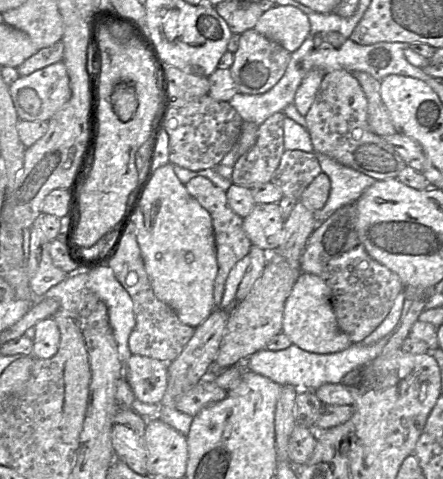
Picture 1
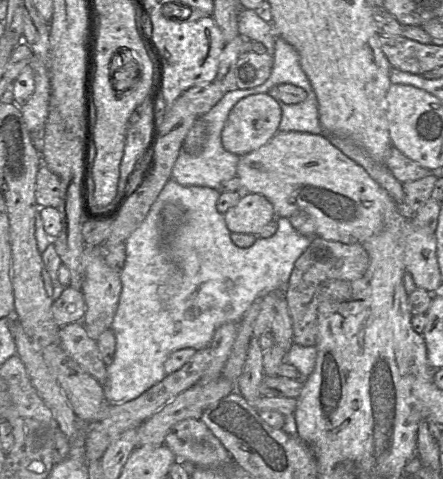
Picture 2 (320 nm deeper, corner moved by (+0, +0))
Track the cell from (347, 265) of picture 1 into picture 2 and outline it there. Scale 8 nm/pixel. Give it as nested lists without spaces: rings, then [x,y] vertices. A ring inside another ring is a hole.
[[[314,237],[300,255],[292,270],[285,299],[293,326],[293,341],[304,347],[316,347],[318,337],[319,287],[327,280],[355,281],[360,279],[369,264],[369,256],[360,243],[344,244]]]

